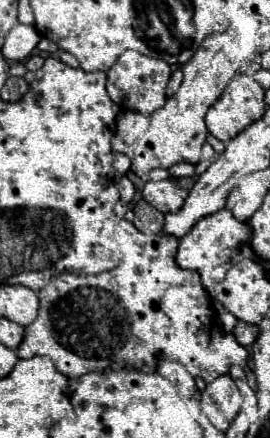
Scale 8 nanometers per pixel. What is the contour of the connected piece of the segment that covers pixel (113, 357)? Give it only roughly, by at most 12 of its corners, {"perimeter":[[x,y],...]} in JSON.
{"perimeter":[[118,221],[122,261],[36,293],[20,359],[66,379],[156,353],[247,364],[174,237]]}

